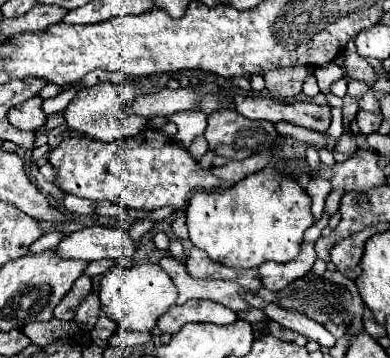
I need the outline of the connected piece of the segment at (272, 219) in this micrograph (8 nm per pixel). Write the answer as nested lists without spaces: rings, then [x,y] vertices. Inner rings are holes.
[[[291,163],[267,165],[225,191],[197,191],[187,205],[191,243],[203,249],[213,261],[235,269],[253,269],[265,261],[285,263],[295,259],[303,231],[313,223],[311,197],[299,185]]]

